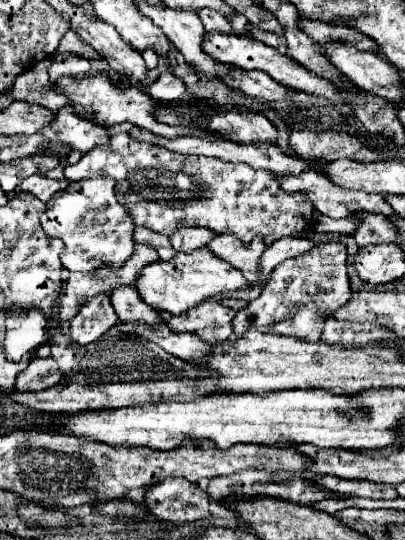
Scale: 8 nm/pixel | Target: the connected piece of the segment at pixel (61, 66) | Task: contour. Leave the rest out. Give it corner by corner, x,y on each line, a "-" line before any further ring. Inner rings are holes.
56,52
50,60
52,60
52,66
48,70
50,82
56,82
60,76
86,76
86,72
90,70
90,60
74,54

